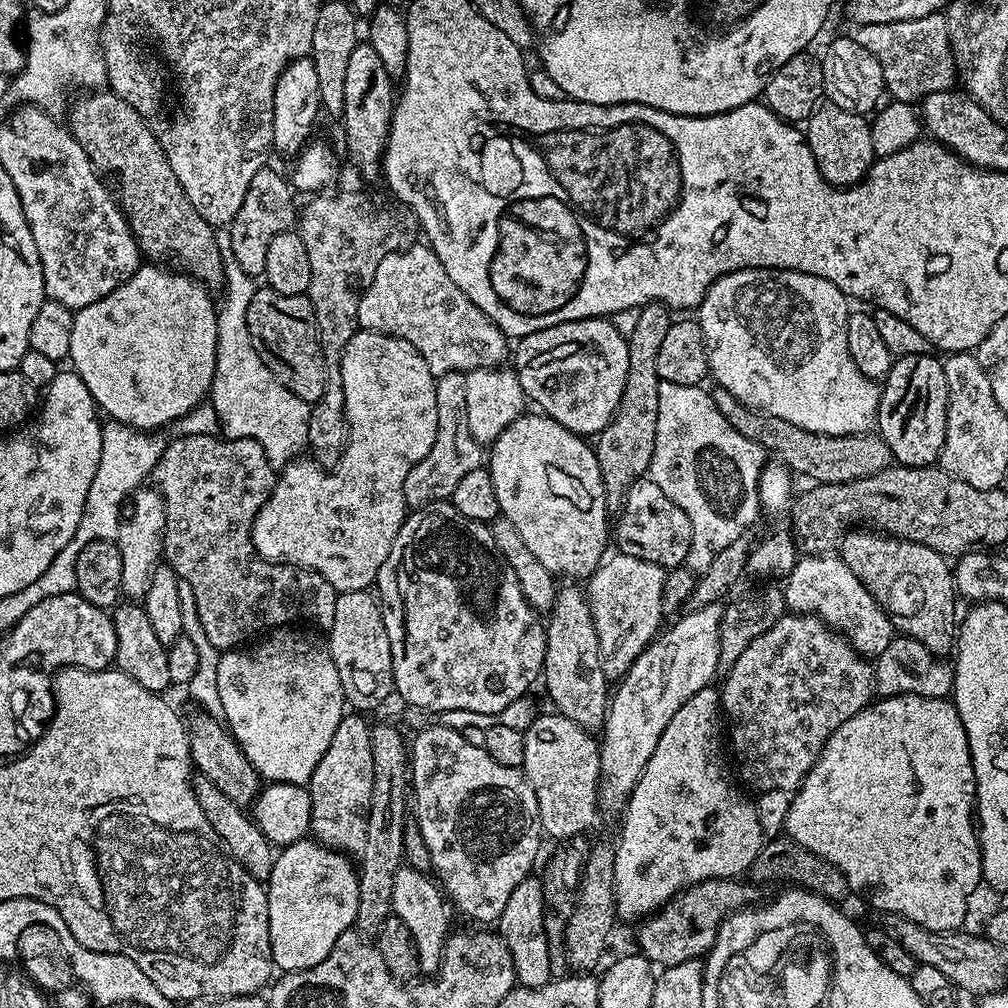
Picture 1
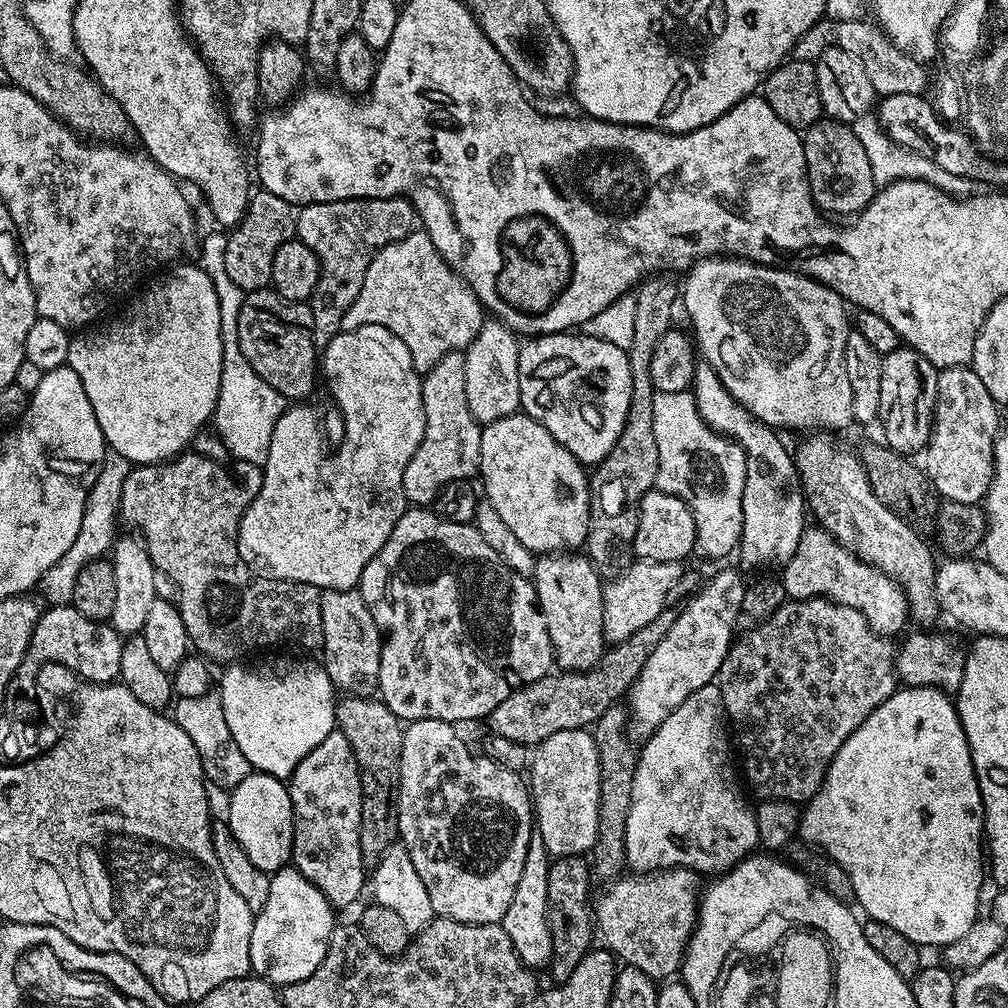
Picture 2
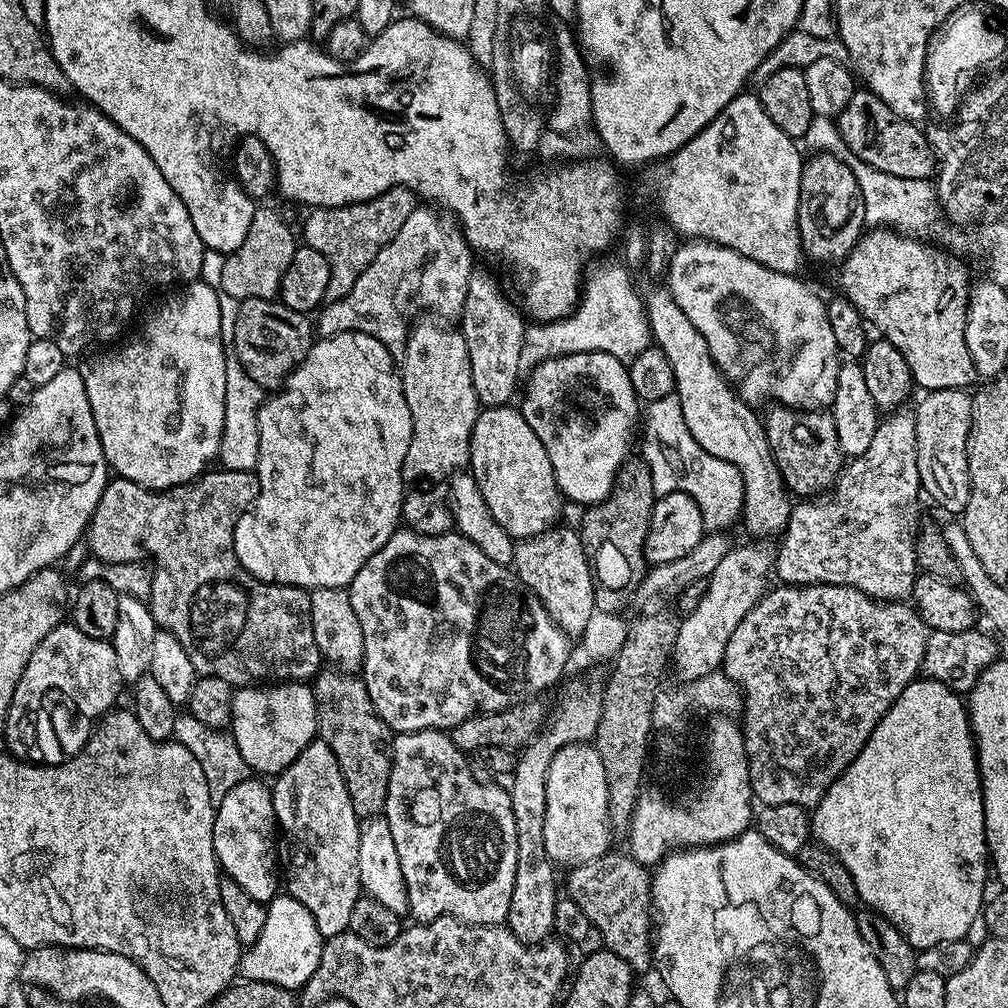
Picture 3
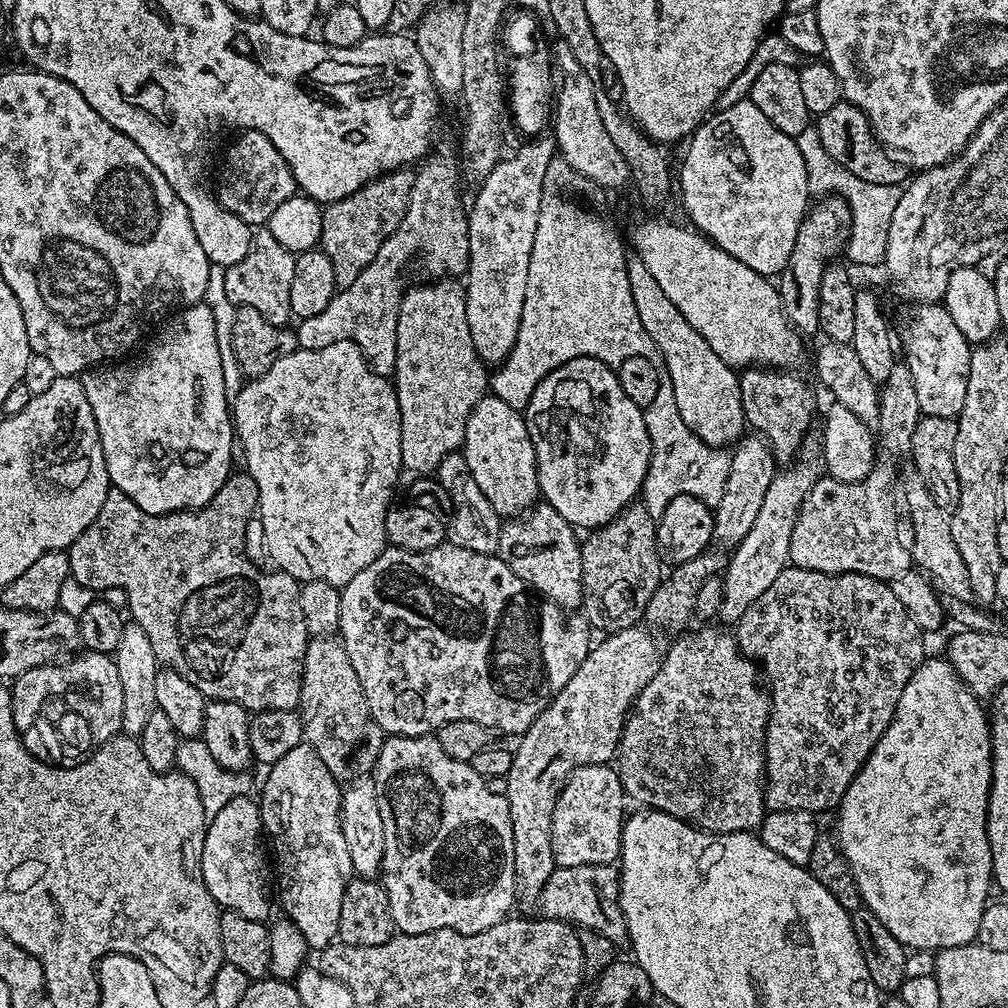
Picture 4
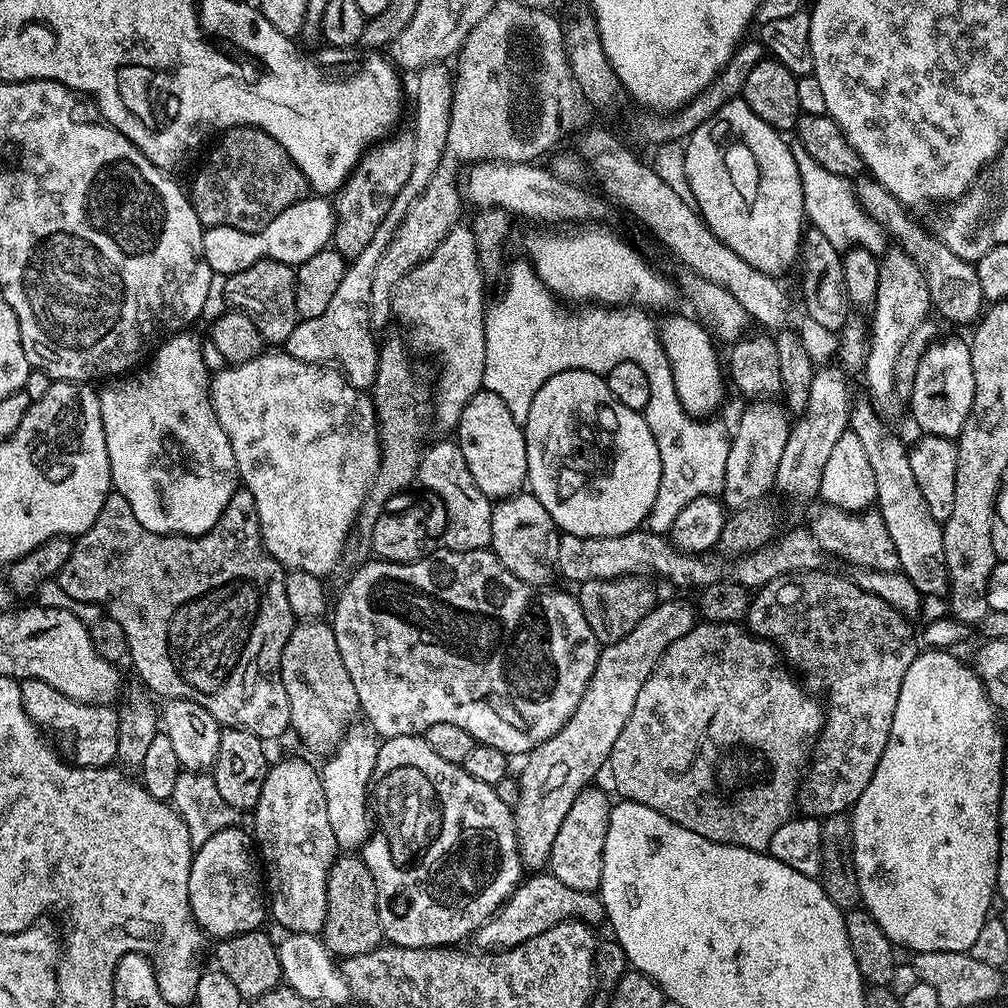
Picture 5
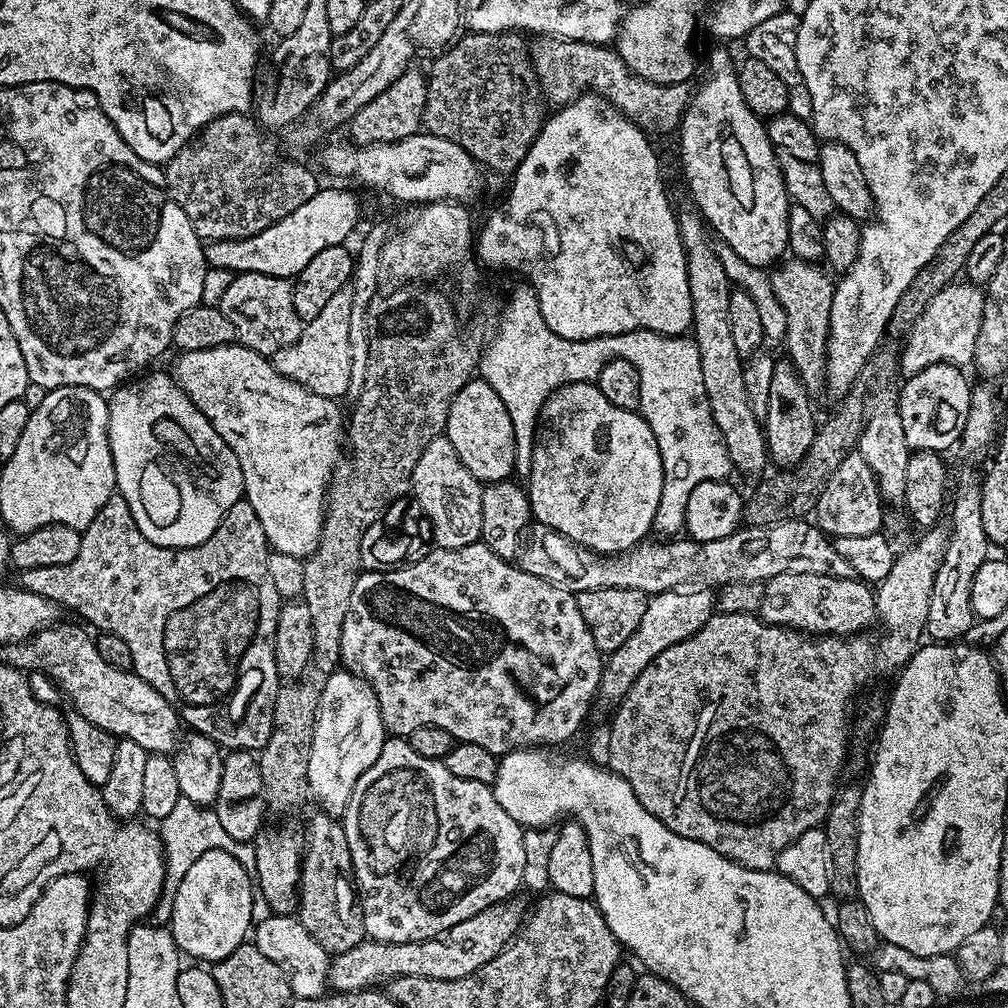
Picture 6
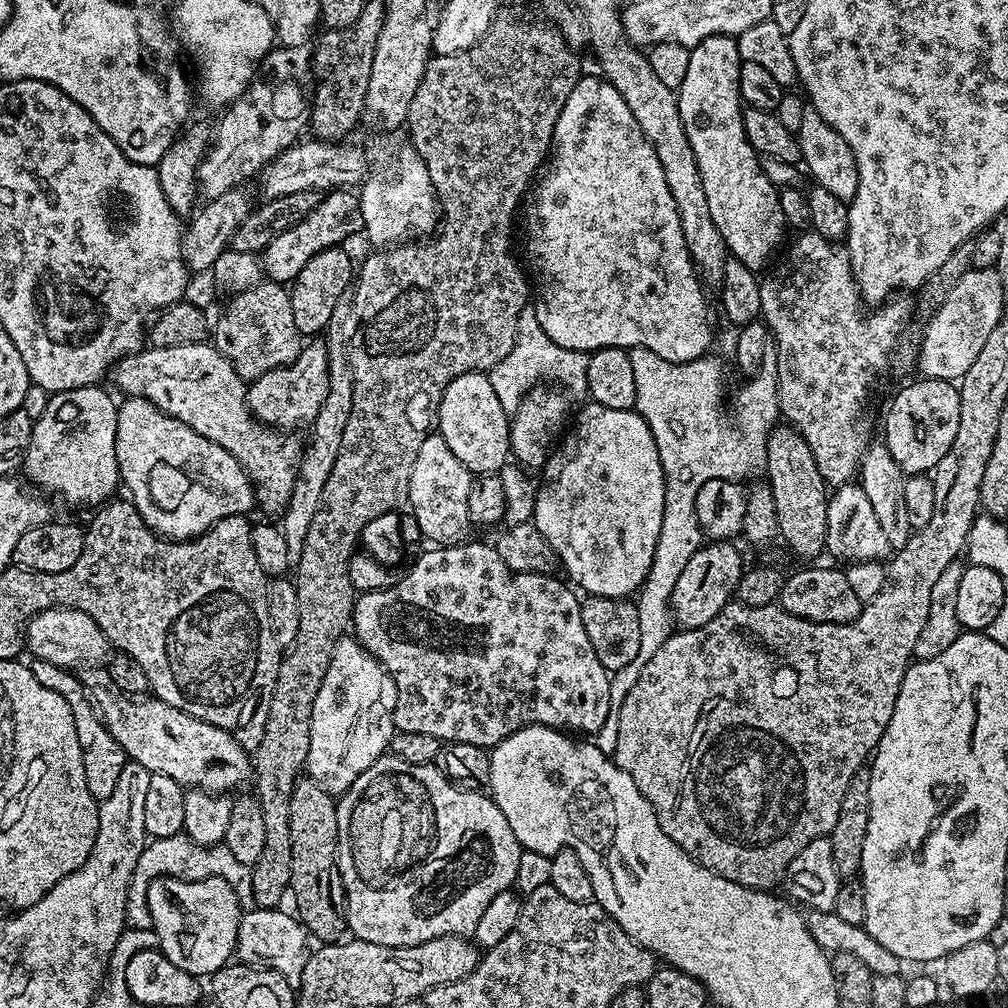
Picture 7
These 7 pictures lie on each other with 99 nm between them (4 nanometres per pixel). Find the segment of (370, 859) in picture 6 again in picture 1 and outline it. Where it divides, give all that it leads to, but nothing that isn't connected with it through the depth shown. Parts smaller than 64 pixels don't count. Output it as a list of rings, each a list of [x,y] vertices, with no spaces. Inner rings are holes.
[[[430,725],[412,737],[410,808],[416,811],[414,824],[428,847],[431,871],[445,897],[453,905],[456,903],[470,919],[499,921],[514,886],[535,869],[532,867],[536,864],[542,837],[538,798],[534,798],[534,790],[521,769],[498,766],[484,747],[479,743],[471,744],[463,731]]]

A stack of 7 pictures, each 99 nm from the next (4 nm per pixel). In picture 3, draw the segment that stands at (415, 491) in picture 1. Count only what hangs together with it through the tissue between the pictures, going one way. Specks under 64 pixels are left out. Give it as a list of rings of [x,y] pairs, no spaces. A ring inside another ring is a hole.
[[[424,318],[409,327],[408,341],[404,344],[402,363],[398,368],[402,390],[406,394],[406,406],[410,406],[410,418],[412,419],[410,450],[406,450],[406,462],[402,462],[402,474],[405,481],[408,482],[412,482],[412,480],[440,482],[467,469],[474,422],[482,411],[481,402],[474,390],[466,339],[455,327],[443,328],[442,325],[435,324],[435,322],[440,323],[432,318]]]

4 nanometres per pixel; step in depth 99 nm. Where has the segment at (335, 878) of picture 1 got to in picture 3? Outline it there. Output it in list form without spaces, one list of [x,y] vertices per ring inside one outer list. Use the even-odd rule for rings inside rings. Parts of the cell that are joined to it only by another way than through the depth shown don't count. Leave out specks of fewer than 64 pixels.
[[[277,894],[266,905],[266,923],[252,945],[243,949],[239,975],[245,981],[266,982],[279,988],[300,990],[318,970],[326,937],[314,923],[314,914],[287,894]]]

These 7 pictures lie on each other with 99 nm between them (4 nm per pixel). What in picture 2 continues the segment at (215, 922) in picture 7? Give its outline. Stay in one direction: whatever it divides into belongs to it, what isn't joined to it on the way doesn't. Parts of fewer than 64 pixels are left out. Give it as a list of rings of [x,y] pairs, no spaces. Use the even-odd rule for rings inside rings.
[[[253,770],[231,789],[226,823],[230,834],[246,850],[246,858],[266,873],[289,867],[294,842],[294,806],[287,783],[279,776]]]

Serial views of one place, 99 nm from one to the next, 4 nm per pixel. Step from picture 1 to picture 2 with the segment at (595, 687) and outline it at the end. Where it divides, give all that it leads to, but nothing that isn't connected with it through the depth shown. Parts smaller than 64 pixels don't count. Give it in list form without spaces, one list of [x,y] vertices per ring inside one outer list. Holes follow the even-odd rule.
[[[575,551],[553,552],[537,559],[536,574],[531,582],[536,587],[536,602],[542,618],[546,618],[557,669],[585,672],[593,668],[604,653],[604,584],[599,574],[597,565],[587,555]]]

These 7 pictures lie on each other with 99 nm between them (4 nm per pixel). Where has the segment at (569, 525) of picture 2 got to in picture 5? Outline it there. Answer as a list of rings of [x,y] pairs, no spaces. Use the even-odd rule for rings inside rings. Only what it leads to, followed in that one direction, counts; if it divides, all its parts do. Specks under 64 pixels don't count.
[[[481,390],[472,395],[456,424],[454,439],[460,445],[466,466],[470,466],[470,474],[474,474],[474,482],[478,482],[478,490],[482,490],[482,494],[493,501],[507,500],[525,487],[528,467],[524,429],[514,420],[498,394]]]

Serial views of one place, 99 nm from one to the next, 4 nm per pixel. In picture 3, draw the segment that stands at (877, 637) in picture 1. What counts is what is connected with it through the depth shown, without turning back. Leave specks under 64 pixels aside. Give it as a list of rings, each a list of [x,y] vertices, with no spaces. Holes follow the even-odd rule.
[[[901,407],[895,412],[889,412],[877,423],[874,430],[874,439],[871,440],[866,454],[849,459],[840,470],[840,475],[836,477],[836,483],[831,489],[821,495],[811,498],[801,499],[793,503],[792,512],[788,515],[788,523],[784,526],[784,531],[779,537],[780,549],[777,547],[774,552],[774,576],[781,585],[790,584],[841,584],[862,590],[866,595],[873,596],[881,602],[904,602],[912,595],[912,587],[918,575],[916,566],[916,538],[918,535],[918,523],[916,518],[920,514],[920,475],[918,474],[918,442],[916,441],[916,414],[911,407]],[[892,552],[900,552],[900,560]]]

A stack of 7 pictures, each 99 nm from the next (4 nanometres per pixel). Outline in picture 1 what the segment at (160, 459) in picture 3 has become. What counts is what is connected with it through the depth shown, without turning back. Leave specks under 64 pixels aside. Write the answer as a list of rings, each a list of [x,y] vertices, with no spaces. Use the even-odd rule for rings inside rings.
[[[141,263],[140,268],[118,290],[106,294],[90,306],[75,309],[70,330],[68,360],[71,371],[86,382],[97,409],[117,424],[138,428],[141,432],[160,430],[163,424],[180,420],[191,408],[205,403],[212,391],[216,361],[216,313],[213,293],[199,280],[182,272]]]

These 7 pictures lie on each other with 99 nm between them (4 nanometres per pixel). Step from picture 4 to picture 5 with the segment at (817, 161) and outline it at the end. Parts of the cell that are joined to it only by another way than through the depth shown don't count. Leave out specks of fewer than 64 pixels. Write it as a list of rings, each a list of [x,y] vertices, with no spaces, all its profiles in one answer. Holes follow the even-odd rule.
[[[795,143],[792,149],[802,183],[804,215],[809,225],[821,230],[834,248],[841,252],[859,247],[877,256],[883,255],[888,243],[885,229],[862,210],[856,200],[853,185],[845,177],[819,165],[801,144]]]

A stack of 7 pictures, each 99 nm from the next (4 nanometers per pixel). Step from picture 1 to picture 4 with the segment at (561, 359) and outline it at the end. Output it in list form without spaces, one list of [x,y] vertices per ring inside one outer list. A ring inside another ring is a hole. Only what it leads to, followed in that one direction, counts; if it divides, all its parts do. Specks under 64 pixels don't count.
[[[583,356],[558,366],[542,378],[522,415],[534,446],[543,503],[554,506],[554,510],[562,514],[562,518],[566,518],[573,528],[602,528],[641,495],[652,457],[652,443],[646,430],[644,409],[626,398],[613,365]]]

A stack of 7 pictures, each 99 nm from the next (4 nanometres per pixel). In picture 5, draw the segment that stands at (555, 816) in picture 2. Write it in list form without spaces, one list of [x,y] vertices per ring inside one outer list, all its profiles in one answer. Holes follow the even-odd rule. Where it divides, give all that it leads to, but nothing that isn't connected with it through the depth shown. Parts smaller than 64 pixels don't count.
[[[589,786],[574,798],[574,806],[562,818],[558,834],[554,837],[554,850],[550,850],[547,871],[558,882],[569,884],[572,888],[596,890],[602,878],[602,850],[608,829],[608,815],[612,813],[612,804],[608,796],[597,786]]]

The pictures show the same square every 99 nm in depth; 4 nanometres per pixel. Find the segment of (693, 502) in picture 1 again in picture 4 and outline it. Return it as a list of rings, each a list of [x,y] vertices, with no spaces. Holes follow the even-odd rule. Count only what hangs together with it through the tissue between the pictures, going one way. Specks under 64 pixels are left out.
[[[662,390],[654,397],[654,402],[650,402],[650,406],[644,409],[644,421],[652,443],[652,457],[642,489],[642,503],[648,513],[659,518],[662,510],[675,496],[693,496],[709,506],[715,505],[716,501],[722,498],[722,490],[726,490],[726,478],[730,474],[729,453],[722,448],[710,447],[692,433],[690,426],[682,422],[682,414],[678,414],[678,402],[674,402],[674,394],[670,390]]]

